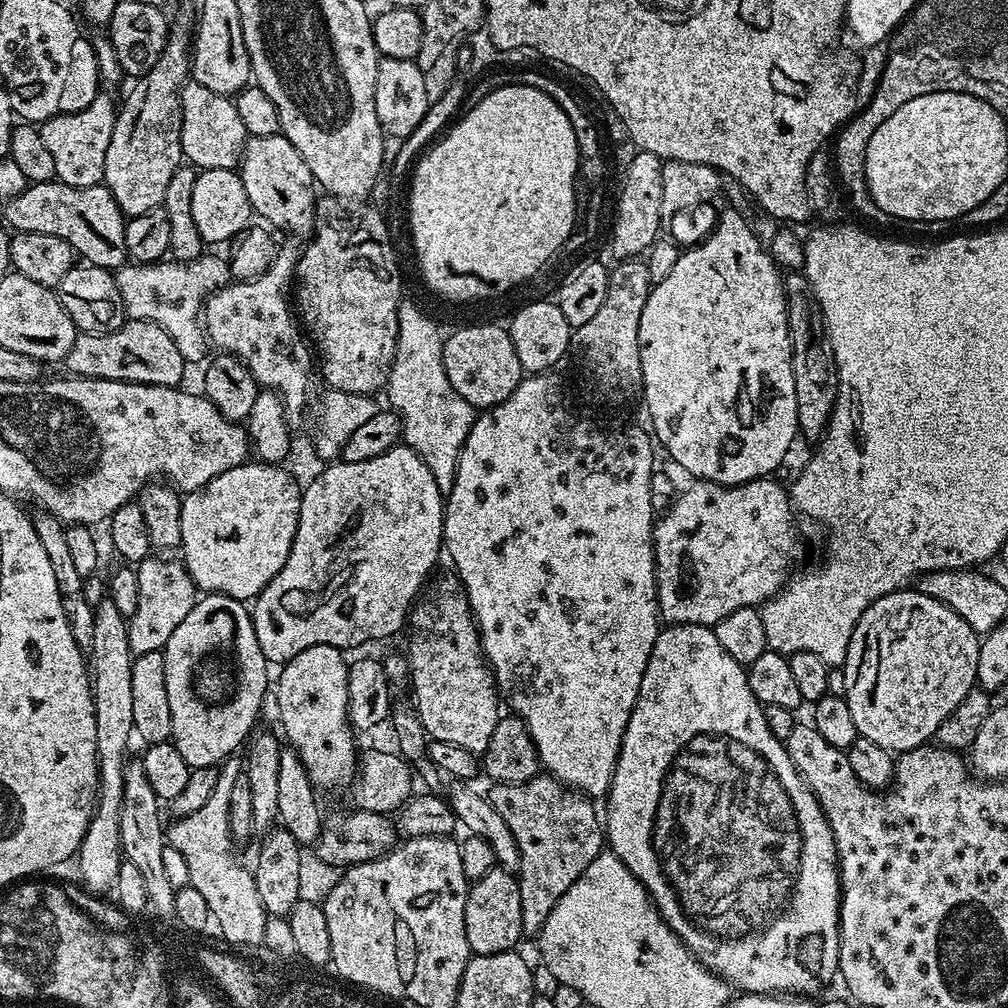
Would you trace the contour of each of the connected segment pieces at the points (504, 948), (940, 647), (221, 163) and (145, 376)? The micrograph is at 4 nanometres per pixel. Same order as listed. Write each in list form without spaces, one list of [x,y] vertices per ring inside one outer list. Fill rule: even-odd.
[[[492,866],[492,869],[473,883],[468,890],[464,917],[466,918],[466,942],[477,956],[511,952],[517,947],[524,932],[519,879],[509,869]]]
[[[901,590],[891,592],[882,598],[878,598],[862,614],[858,626],[854,626],[854,634],[850,638],[848,653],[842,665],[844,670],[844,695],[843,698],[849,704],[850,715],[854,718],[854,726],[857,728],[859,735],[870,738],[870,742],[878,742],[888,752],[899,754],[908,752],[912,748],[919,748],[920,745],[929,743],[935,737],[938,726],[944,719],[958,706],[966,697],[968,691],[977,687],[976,671],[978,670],[978,650],[980,649],[981,637],[965,620],[958,618],[954,610],[950,610],[942,602],[930,598],[926,594],[915,590]]]
[[[188,82],[180,91],[180,106],[183,159],[197,170],[235,169],[244,157],[244,143],[249,138],[235,103],[222,94],[214,94],[214,90],[206,90],[206,86]]]
[[[125,319],[124,324],[113,332],[80,332],[74,338],[74,346],[65,354],[63,367],[69,368],[71,375],[76,378],[89,380],[126,380],[129,384],[157,384],[167,388],[175,388],[184,376],[186,362],[182,354],[178,354],[178,346],[162,326],[149,320]]]

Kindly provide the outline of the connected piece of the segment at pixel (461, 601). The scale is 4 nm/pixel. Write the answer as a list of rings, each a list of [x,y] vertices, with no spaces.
[[[436,574],[425,583],[416,603],[412,605],[411,612],[408,613],[407,632],[408,671],[412,692],[416,695],[414,709],[427,735],[432,740],[441,740],[447,744],[462,746],[462,750],[483,754],[490,742],[490,734],[494,734],[494,726],[500,721],[502,697],[496,687],[496,679],[492,677],[492,669],[484,659],[480,631],[476,629],[476,620],[472,616],[459,576]]]

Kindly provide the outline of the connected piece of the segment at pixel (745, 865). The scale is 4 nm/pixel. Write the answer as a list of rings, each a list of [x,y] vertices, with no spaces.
[[[674,624],[661,627],[660,633],[656,636],[654,650],[650,650],[650,658],[646,662],[646,674],[642,674],[642,686],[638,690],[638,698],[634,702],[634,710],[630,714],[630,722],[626,726],[626,734],[622,738],[622,746],[618,754],[618,762],[614,766],[614,778],[608,787],[606,797],[608,803],[608,816],[606,812],[606,844],[607,847],[618,858],[622,858],[624,865],[642,882],[642,886],[656,903],[661,918],[678,934],[678,938],[689,950],[696,955],[700,963],[708,967],[711,972],[719,976],[722,980],[727,980],[733,989],[741,993],[746,992],[771,992],[773,994],[813,994],[819,990],[822,984],[828,984],[837,975],[840,967],[840,869],[836,862],[836,847],[832,831],[828,825],[828,819],[824,817],[824,811],[820,809],[820,804],[816,800],[815,794],[808,789],[808,783],[800,776],[800,772],[794,766],[790,758],[785,741],[774,738],[770,734],[770,726],[766,726],[763,707],[756,701],[754,694],[750,690],[750,682],[745,665],[734,662],[726,650],[722,650],[722,645],[718,643],[715,631],[711,627],[703,624]]]

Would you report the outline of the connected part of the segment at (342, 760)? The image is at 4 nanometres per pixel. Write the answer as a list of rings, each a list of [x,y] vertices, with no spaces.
[[[310,646],[310,650],[302,650],[302,654],[298,654],[293,660],[288,661],[279,669],[280,681],[275,681],[274,684],[274,696],[276,692],[276,704],[280,707],[280,724],[284,727],[283,739],[289,740],[291,747],[299,754],[302,766],[306,766],[308,771],[308,777],[311,778],[313,785],[317,789],[323,790],[323,788],[340,788],[343,786],[351,785],[358,767],[358,751],[356,752],[356,740],[354,735],[354,729],[351,724],[348,723],[348,664],[346,659],[344,660],[345,653],[339,648],[330,646]]]

